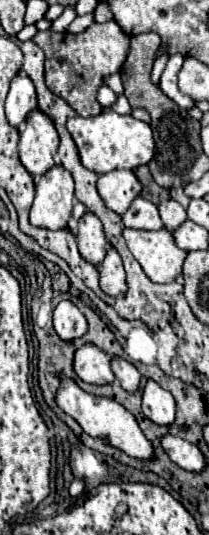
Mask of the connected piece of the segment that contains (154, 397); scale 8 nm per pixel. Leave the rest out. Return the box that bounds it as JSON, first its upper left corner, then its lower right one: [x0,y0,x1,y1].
[142,380,176,426]

